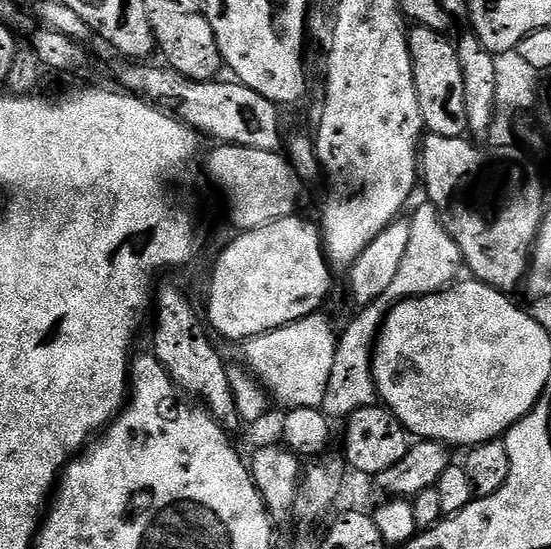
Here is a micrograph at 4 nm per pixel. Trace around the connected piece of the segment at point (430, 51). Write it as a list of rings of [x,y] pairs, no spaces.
[[[414,25],[409,30],[409,51],[419,96],[419,112],[425,121],[425,130],[444,138],[460,138],[469,129],[467,100],[463,92],[463,68],[459,68],[456,45],[447,39],[444,33]]]

